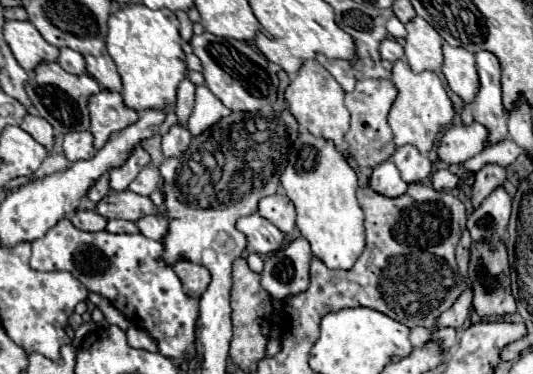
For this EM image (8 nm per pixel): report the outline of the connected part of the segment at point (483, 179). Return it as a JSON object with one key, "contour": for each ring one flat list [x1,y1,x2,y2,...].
{"contour":[[485,164,477,174,473,182,473,206,479,206,483,198,487,198,497,186,503,186,505,182,505,168,499,164]]}

